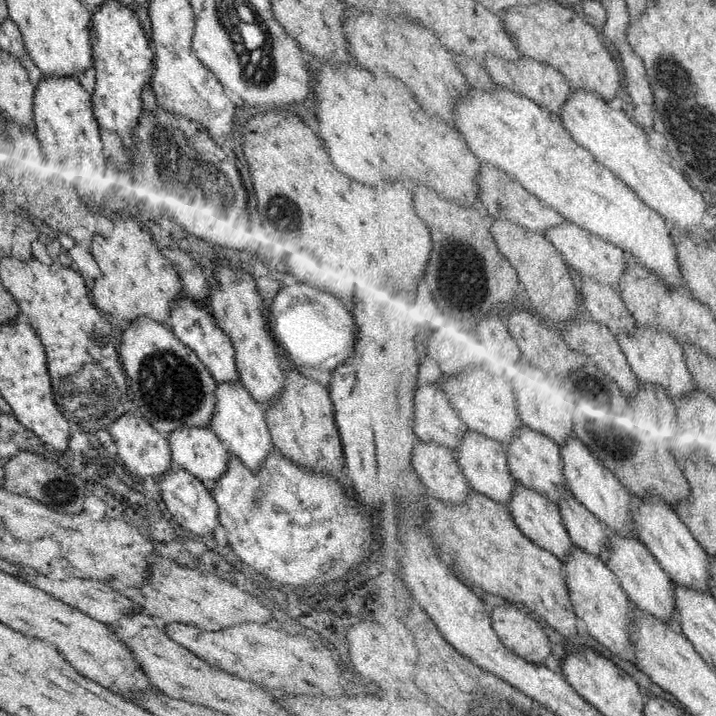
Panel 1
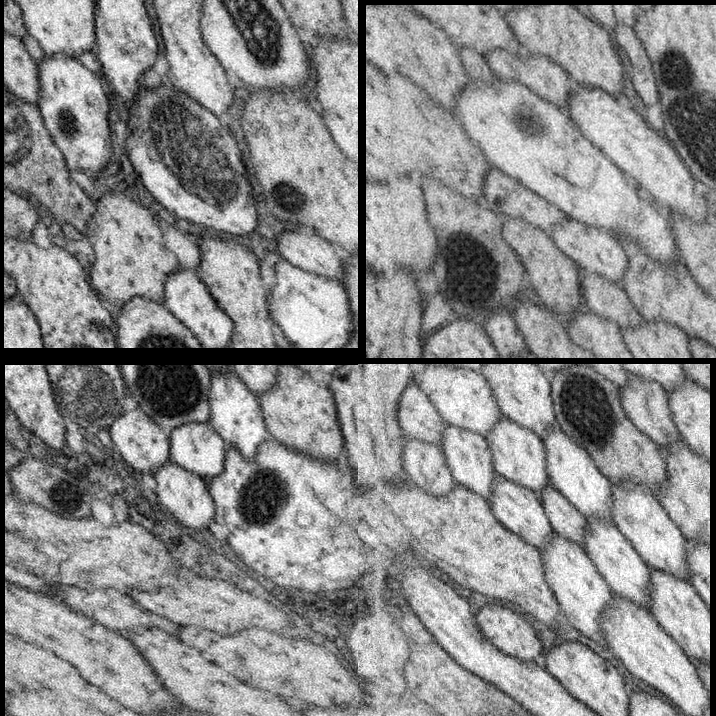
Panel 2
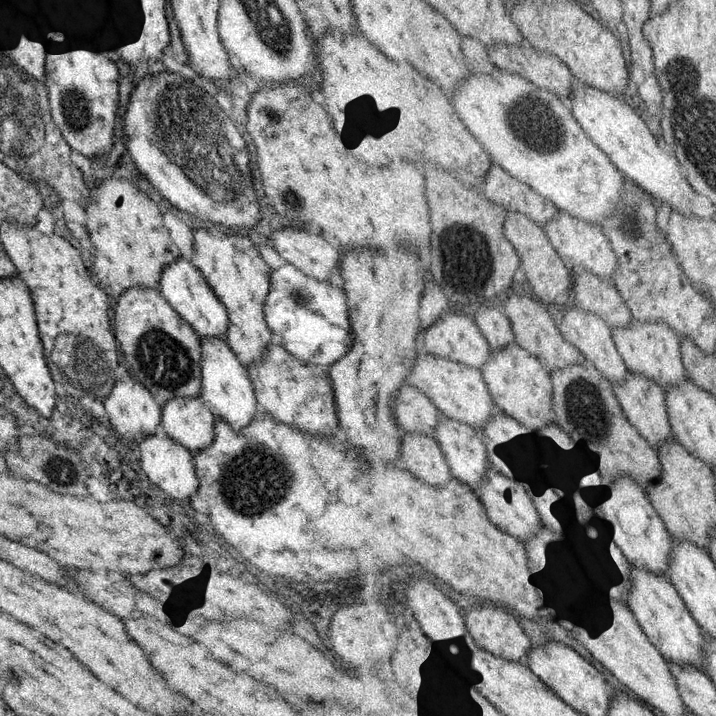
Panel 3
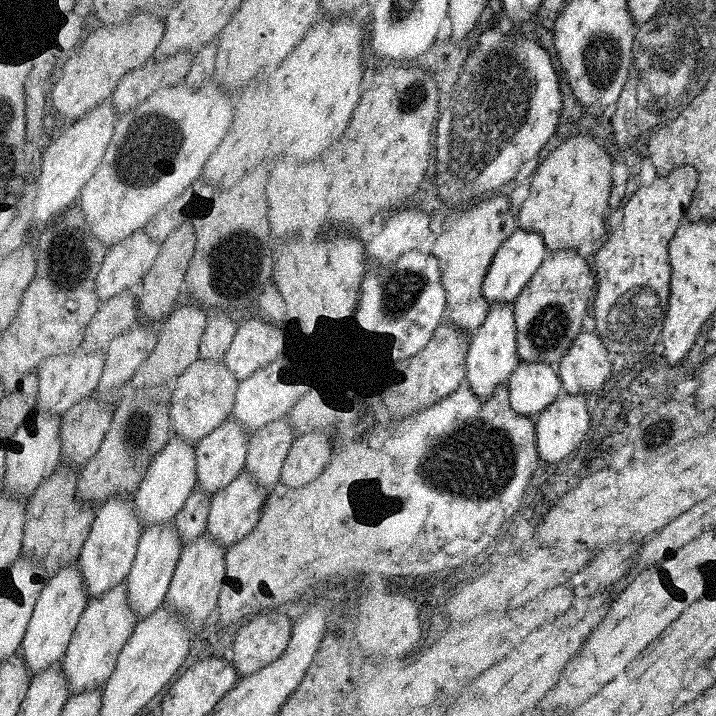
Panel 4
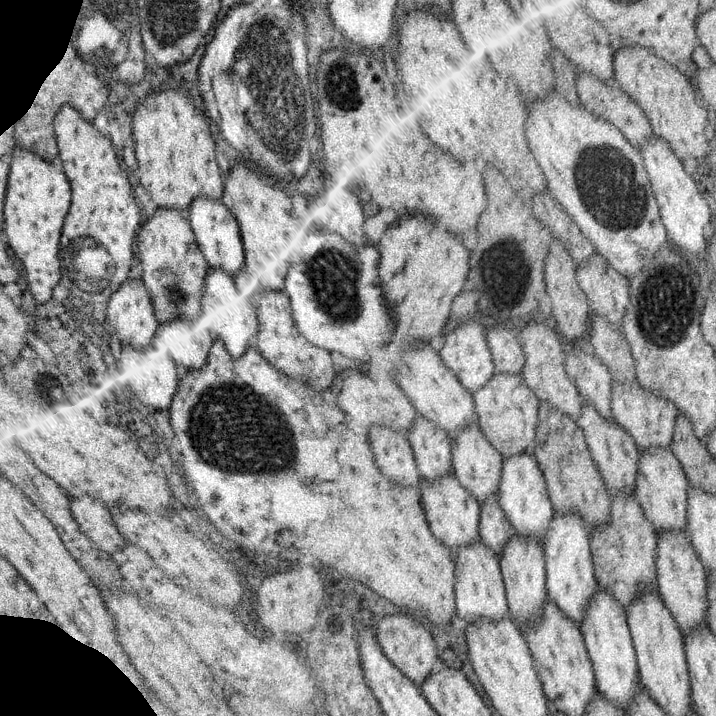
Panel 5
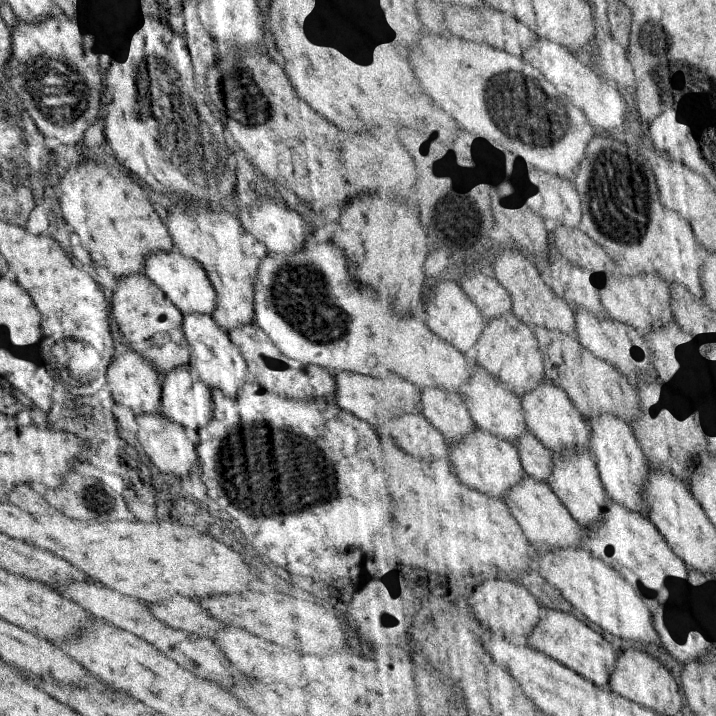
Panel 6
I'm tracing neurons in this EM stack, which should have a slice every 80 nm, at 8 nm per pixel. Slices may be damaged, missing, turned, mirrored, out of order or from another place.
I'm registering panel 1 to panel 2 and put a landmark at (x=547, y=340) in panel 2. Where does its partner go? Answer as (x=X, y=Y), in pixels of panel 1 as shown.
(x=535, y=333)

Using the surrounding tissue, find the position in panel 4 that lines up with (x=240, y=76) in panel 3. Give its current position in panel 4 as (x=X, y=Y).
(x=434, y=62)

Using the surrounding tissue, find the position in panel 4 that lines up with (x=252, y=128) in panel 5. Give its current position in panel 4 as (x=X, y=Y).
(x=498, y=145)

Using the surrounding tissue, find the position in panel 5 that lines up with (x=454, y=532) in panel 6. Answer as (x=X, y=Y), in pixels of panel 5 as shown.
(x=387, y=551)

